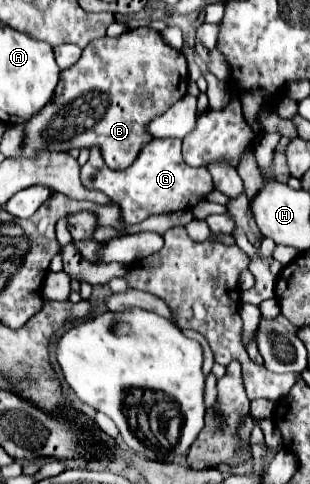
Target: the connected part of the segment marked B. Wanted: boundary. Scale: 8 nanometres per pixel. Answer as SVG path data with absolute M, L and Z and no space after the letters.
M153 28L127 30L117 38L97 38L85 50L79 62L61 72L59 84L51 102L25 122L23 148L19 158L37 158L41 150L71 152L81 148L99 146L105 164L111 170L125 170L139 154L145 142L151 142L147 124L157 114L167 112L177 100L187 94L187 60L179 50L167 46L159 32Z

